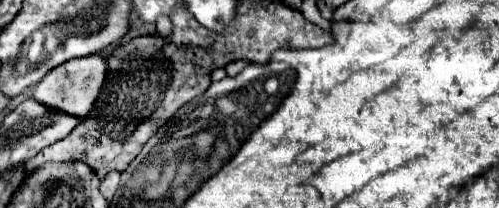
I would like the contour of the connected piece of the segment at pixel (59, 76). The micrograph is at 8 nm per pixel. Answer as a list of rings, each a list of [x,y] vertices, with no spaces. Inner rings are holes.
[[[101,53],[77,57],[65,65],[57,65],[55,69],[47,71],[47,75],[33,87],[31,99],[39,101],[47,109],[63,111],[71,117],[77,117],[79,121],[85,121],[87,113],[91,113],[91,109],[101,93],[105,77],[107,77],[107,57],[101,57]]]

